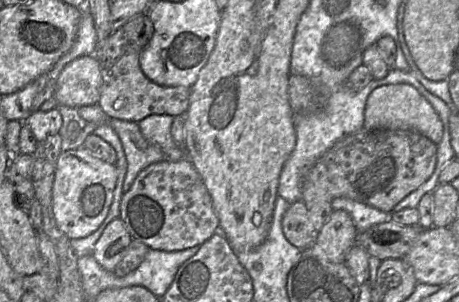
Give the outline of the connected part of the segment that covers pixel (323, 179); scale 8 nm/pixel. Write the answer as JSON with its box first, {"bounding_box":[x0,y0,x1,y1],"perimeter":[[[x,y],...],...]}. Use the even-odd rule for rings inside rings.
{"bounding_box":[302,129,437,213],"perimeter":[[[361,129],[337,141],[308,171],[302,200],[308,207],[335,198],[349,198],[386,213],[417,190],[433,174],[437,144],[422,134],[400,129]]]}

